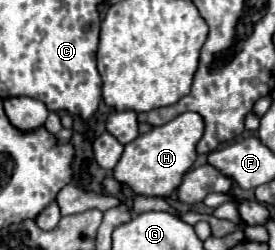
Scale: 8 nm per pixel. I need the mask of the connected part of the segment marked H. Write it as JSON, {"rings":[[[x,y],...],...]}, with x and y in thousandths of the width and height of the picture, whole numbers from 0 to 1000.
{"rings":[[[673,448],[600,504],[549,512],[535,536],[469,568],[447,600],[440,640],[411,672],[411,712],[440,736],[462,736],[491,776],[513,784],[615,784],[658,736],[673,680],[687,680],[716,632],[709,576],[738,536],[738,488],[724,456]]]}

